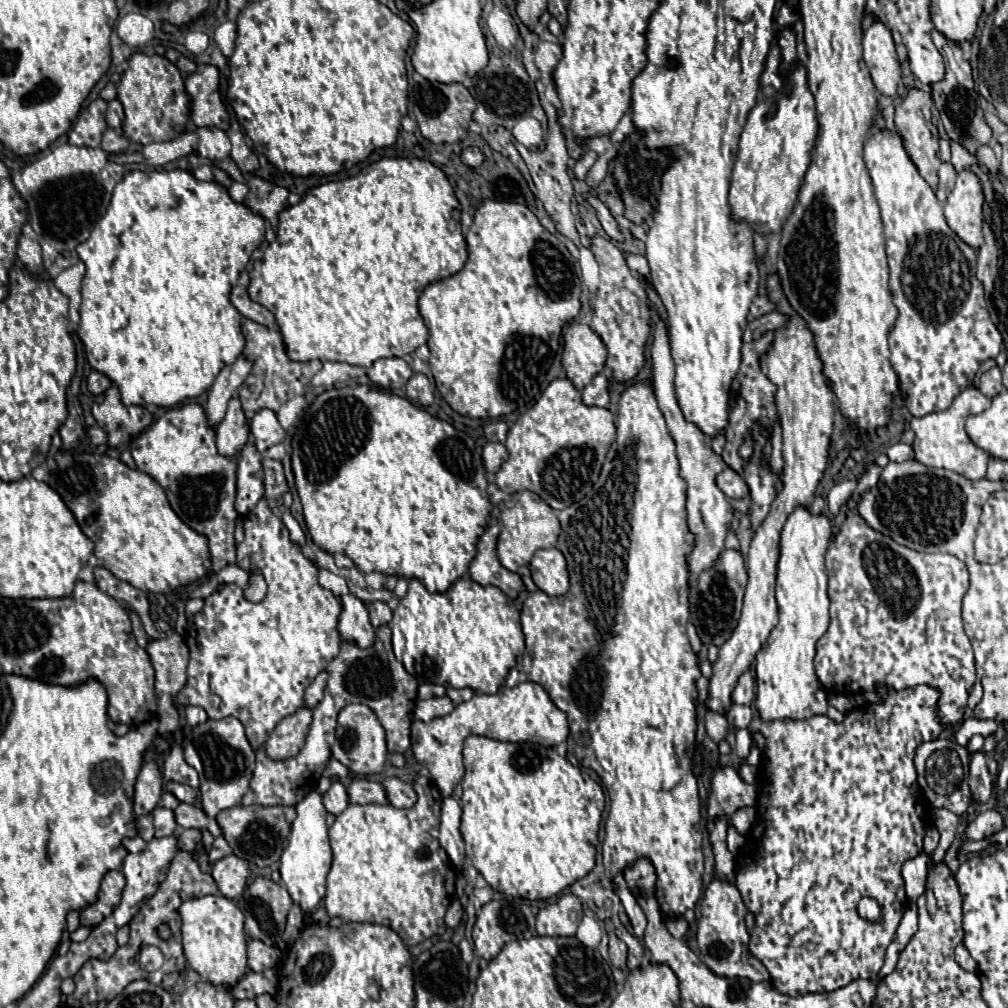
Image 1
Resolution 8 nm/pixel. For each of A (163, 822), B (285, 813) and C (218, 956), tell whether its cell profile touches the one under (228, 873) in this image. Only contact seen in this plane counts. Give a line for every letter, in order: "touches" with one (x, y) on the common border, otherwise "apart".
A: apart
B: touches (242, 858)
C: touches (226, 896)

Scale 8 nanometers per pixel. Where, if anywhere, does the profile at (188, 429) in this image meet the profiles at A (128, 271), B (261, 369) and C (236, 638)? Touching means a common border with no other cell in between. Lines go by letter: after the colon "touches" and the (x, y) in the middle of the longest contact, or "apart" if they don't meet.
A: touches (179, 405)
B: apart
C: touches (236, 554)

